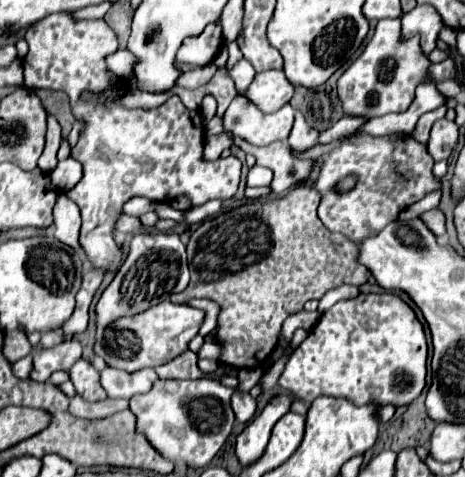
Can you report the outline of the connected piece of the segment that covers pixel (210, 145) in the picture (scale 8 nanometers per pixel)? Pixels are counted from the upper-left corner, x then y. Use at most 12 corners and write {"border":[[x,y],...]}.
{"border":[[232,134],[208,136],[204,158],[216,160],[232,146]]}

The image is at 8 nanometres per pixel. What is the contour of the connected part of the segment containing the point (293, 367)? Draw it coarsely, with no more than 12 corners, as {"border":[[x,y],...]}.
{"border":[[396,294],[324,312],[278,386],[406,406],[428,344]]}

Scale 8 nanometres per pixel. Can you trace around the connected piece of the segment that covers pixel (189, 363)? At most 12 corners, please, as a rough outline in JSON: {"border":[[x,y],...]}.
{"border":[[186,350],[156,368],[160,378],[212,378],[196,366],[196,354]]}

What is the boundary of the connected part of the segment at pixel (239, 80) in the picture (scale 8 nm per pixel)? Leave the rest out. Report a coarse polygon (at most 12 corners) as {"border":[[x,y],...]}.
{"border":[[240,60],[228,74],[238,90],[248,88],[256,70]]}

